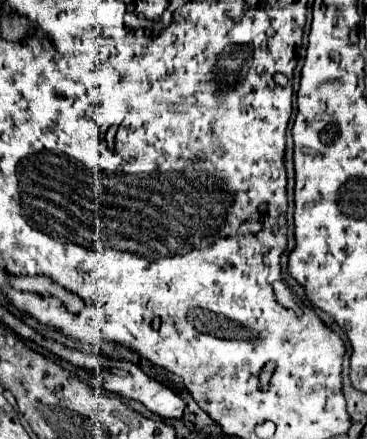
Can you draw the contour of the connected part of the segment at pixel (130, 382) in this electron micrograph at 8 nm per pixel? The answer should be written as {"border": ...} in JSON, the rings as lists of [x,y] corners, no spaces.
{"border":[[[108,359],[108,381],[106,389],[114,391],[126,399],[134,399],[144,403],[152,413],[158,413],[162,417],[174,417],[180,419],[184,411],[182,399],[162,385],[160,381],[148,377],[140,365],[130,361],[116,361],[116,367],[112,367],[112,359]]]}

